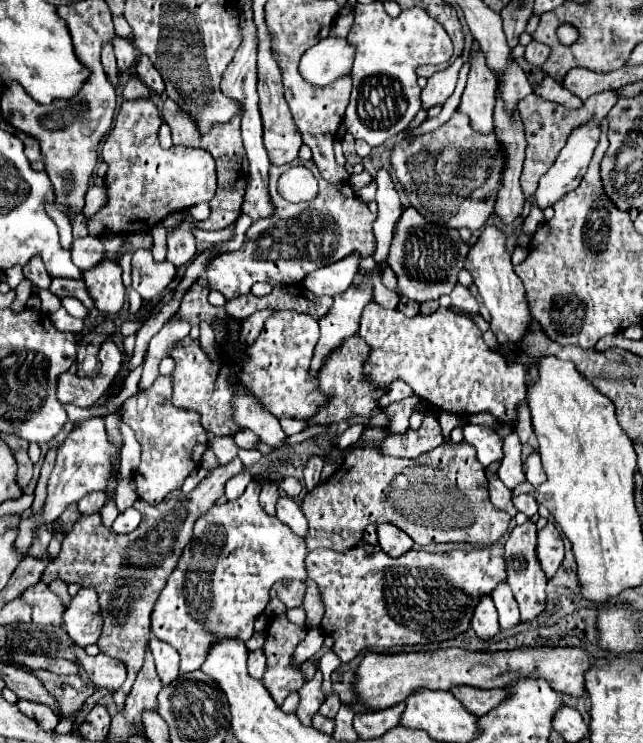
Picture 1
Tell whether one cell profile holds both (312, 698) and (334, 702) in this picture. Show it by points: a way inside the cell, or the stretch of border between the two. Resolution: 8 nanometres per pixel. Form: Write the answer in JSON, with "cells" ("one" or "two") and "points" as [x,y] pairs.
{"cells":"two","points":[[318,712],[320,710],[320,707],[323,705],[323,702],[326,700],[326,697]]}

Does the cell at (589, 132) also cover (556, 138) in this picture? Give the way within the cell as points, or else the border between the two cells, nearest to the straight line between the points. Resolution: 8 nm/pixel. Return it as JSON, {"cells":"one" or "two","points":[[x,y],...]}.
{"cells":"two","points":[[543,176],[556,162],[558,155],[561,154],[561,150],[567,143],[570,133],[576,127],[580,127],[580,125],[591,120],[601,122]]}

